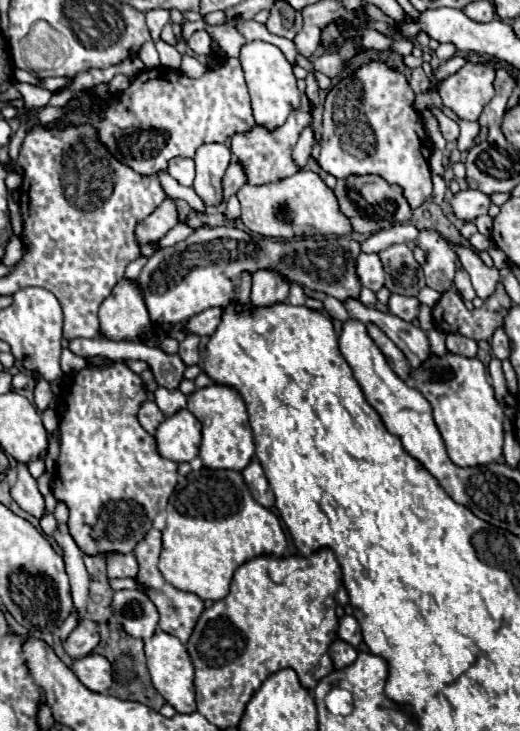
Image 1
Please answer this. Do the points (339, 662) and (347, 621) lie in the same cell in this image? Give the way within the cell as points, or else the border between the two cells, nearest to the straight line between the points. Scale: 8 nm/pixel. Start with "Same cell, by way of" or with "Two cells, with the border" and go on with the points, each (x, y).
Two cells, with the border (337, 639), (344, 640), (344, 642), (347, 642), (348, 644), (350, 644), (350, 646), (353, 646), (355, 649), (357, 649)

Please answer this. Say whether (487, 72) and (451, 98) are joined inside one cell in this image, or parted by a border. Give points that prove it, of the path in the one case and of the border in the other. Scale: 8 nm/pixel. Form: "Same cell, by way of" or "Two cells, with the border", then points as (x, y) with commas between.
Same cell, by way of (480, 79)

